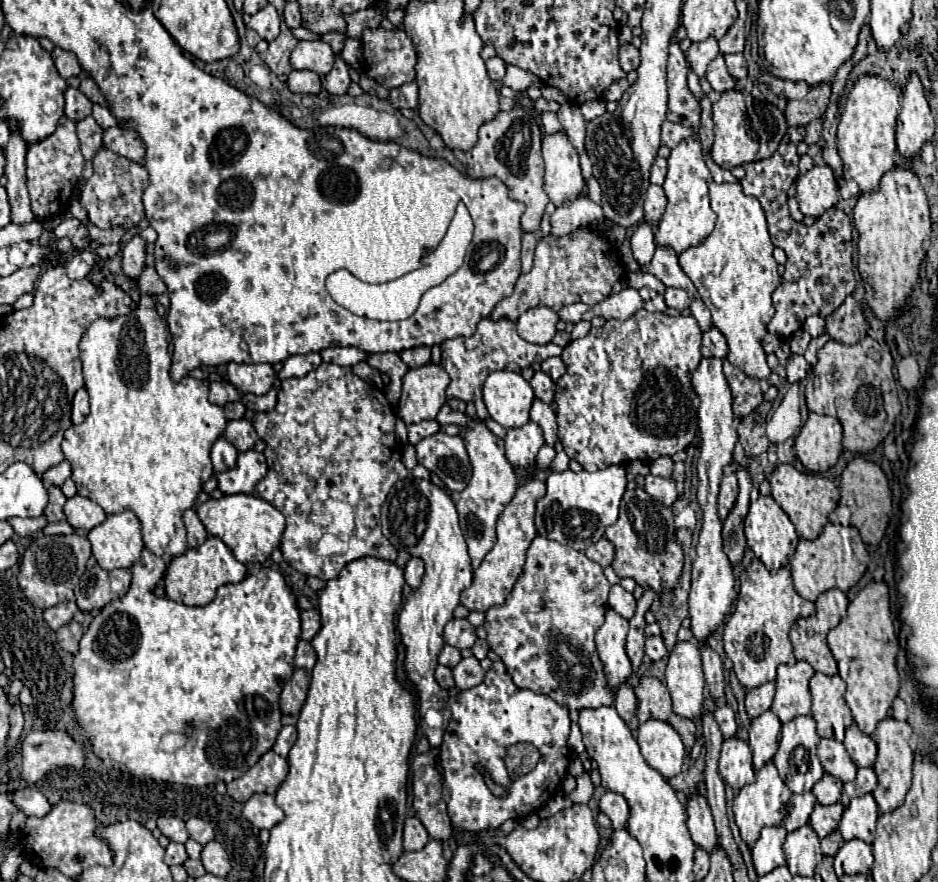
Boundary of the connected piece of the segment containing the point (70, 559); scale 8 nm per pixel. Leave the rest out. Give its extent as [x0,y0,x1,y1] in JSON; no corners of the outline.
[18,534,90,608]

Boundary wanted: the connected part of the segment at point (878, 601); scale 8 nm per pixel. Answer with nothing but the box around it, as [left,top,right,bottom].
[828,582,898,736]

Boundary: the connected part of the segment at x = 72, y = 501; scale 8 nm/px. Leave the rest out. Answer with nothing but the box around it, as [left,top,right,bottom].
[64,496,106,530]

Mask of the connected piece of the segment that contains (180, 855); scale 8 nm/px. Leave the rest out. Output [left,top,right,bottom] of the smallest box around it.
[164,842,188,866]

